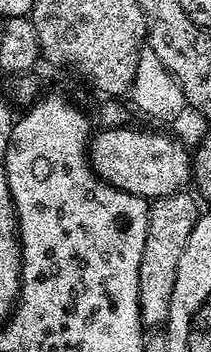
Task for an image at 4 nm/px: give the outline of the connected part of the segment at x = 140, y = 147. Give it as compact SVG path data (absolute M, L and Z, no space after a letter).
M130 125L96 130L89 140L89 162L96 175L109 185L142 195L148 201L160 195L173 195L191 183L188 148L159 131L134 131Z

